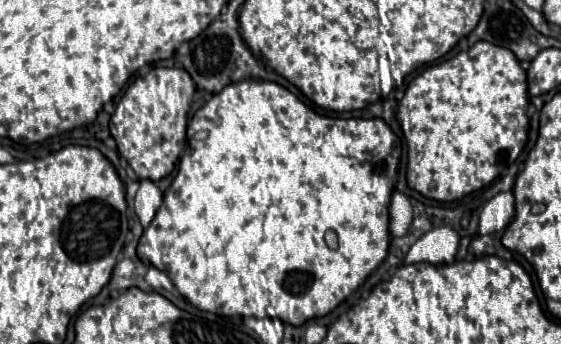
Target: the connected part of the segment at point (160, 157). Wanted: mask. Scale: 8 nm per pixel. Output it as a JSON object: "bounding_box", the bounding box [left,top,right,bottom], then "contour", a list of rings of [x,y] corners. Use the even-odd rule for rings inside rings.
{"bounding_box":[109,67,195,181],"contour":[[[153,67],[147,75],[137,77],[121,97],[117,111],[111,116],[109,130],[121,157],[127,159],[139,179],[159,181],[175,169],[187,147],[185,127],[193,93],[195,83],[185,69]]]}

